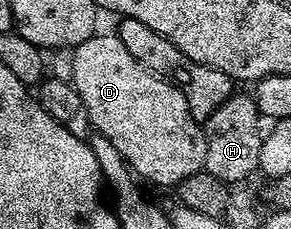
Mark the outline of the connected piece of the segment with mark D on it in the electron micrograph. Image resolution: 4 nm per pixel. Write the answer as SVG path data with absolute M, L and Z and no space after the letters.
M117 34L92 35L73 51L73 85L84 101L84 110L88 110L93 131L108 138L108 142L120 150L135 177L141 178L147 185L163 184L164 187L173 189L184 182L184 178L205 169L206 134L203 125L192 118L192 110L188 110L188 102L184 102L184 94L180 94L175 84L169 84L160 76L153 76L147 68L140 66L140 62L128 54L124 42L120 42Z

